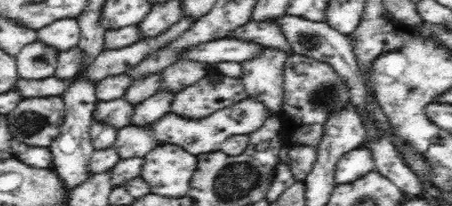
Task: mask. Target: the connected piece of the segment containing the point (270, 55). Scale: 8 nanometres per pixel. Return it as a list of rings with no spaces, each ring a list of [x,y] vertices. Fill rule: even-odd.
[[[263,48],[259,54],[258,58],[241,63],[243,75],[240,80],[247,97],[263,103],[272,116],[277,116],[283,102],[283,70],[290,53]]]

